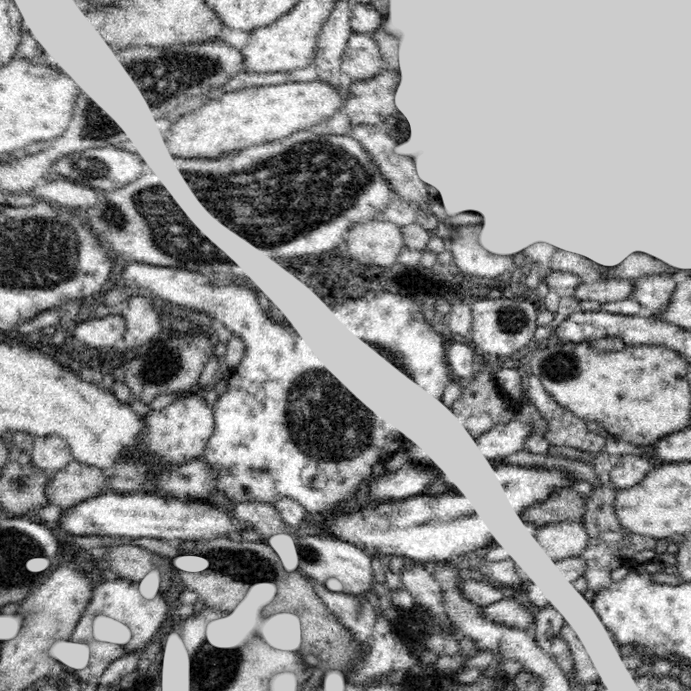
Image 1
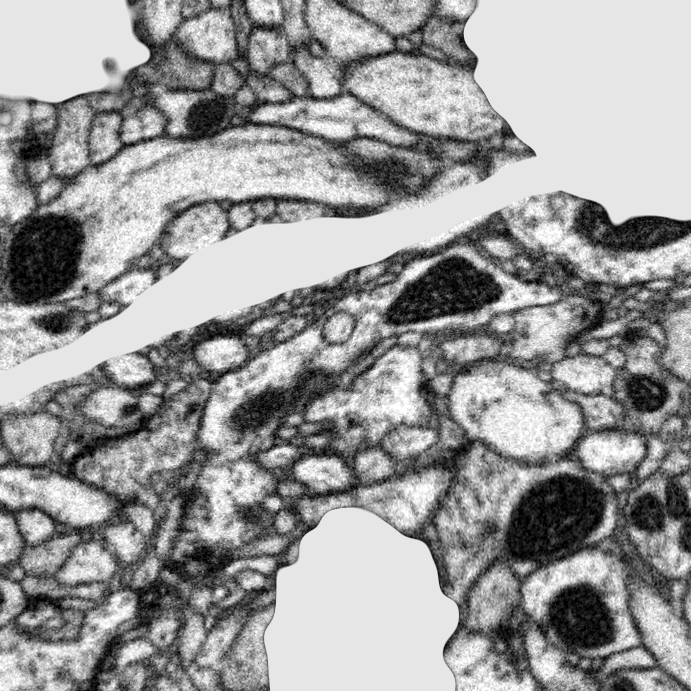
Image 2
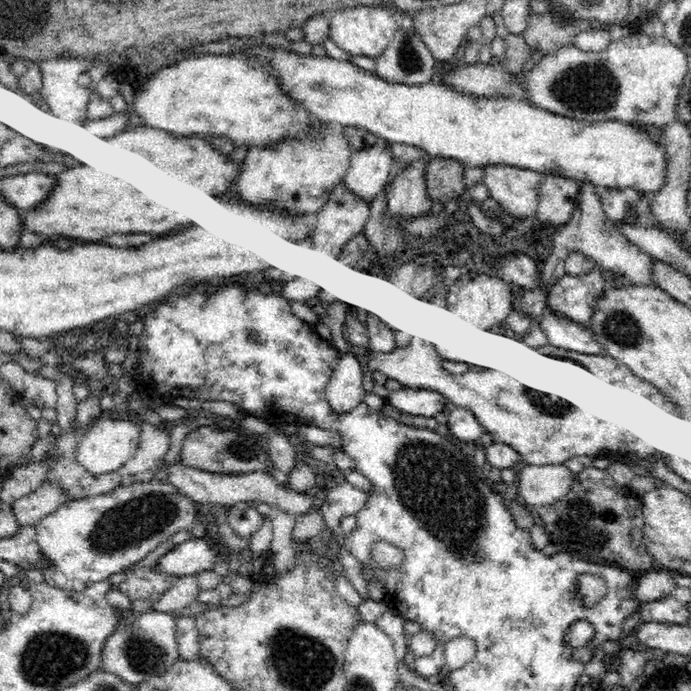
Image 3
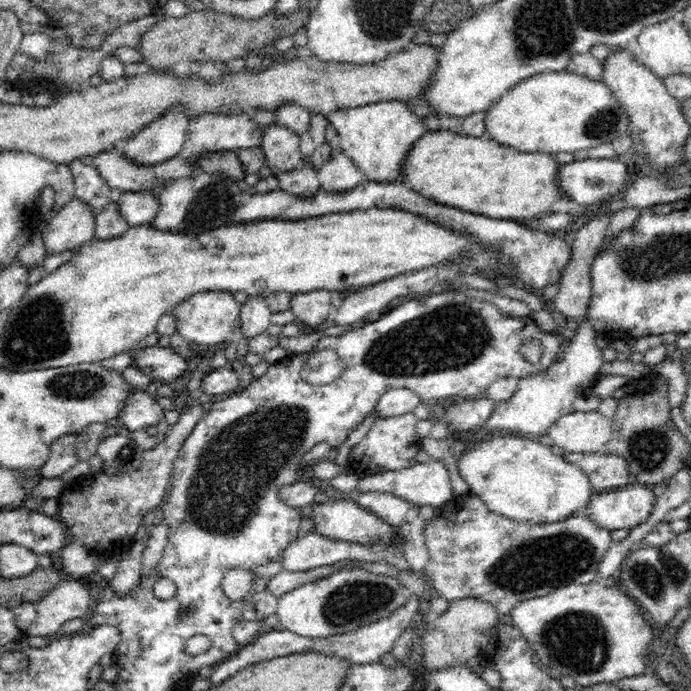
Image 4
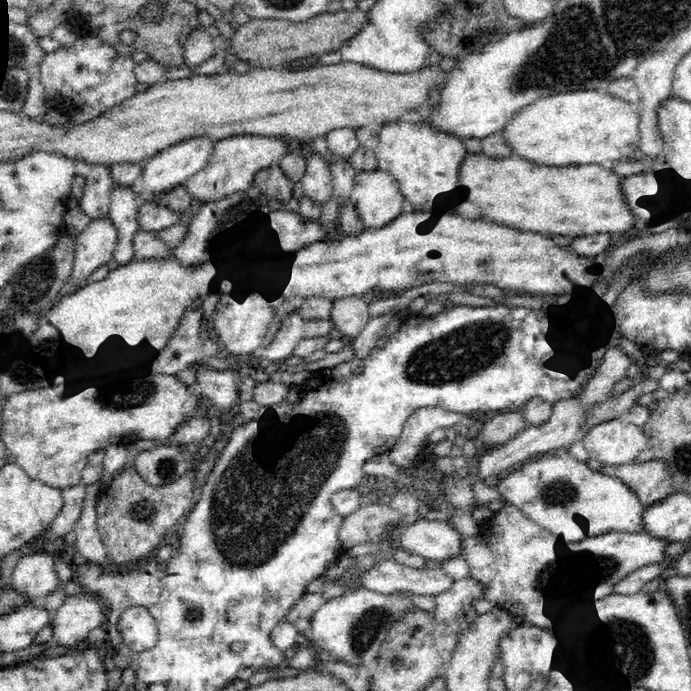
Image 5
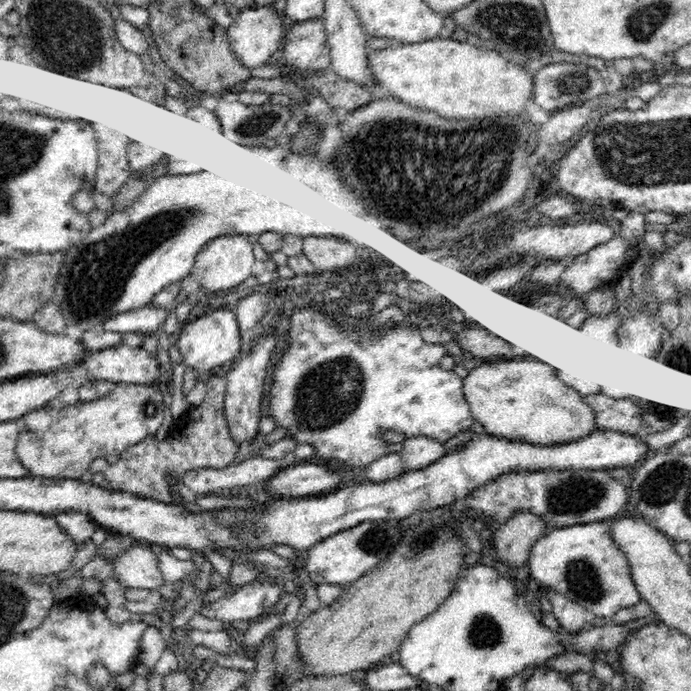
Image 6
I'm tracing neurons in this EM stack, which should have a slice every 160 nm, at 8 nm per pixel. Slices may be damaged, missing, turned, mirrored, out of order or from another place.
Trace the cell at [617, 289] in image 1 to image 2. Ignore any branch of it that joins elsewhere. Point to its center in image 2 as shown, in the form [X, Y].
[135, 287]

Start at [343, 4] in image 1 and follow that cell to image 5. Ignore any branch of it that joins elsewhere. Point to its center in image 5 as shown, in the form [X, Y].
[377, 198]

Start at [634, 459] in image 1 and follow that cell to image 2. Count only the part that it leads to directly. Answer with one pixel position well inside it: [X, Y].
[35, 527]

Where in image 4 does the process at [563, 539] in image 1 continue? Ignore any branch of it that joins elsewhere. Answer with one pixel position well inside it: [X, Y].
[70, 599]

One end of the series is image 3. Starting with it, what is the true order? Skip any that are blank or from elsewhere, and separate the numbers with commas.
3, 5, 4, 2, 6, 1

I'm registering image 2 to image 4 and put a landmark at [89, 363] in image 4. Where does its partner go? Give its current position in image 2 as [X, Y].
[81, 299]

